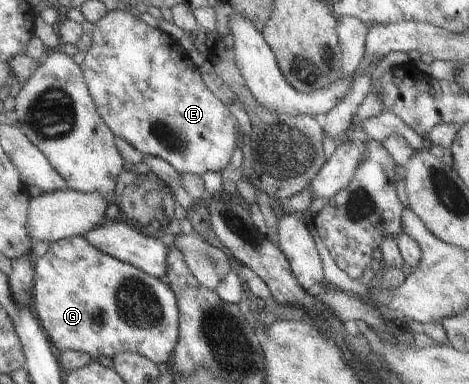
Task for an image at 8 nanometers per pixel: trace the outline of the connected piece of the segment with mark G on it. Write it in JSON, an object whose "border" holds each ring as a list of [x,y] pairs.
{"border":[[[83,235],[56,240],[42,257],[37,258],[30,306],[48,341],[59,351],[84,352],[93,361],[100,356],[112,358],[116,352],[132,352],[158,365],[167,362],[176,346],[178,308],[166,282],[100,252],[88,244]]]}

